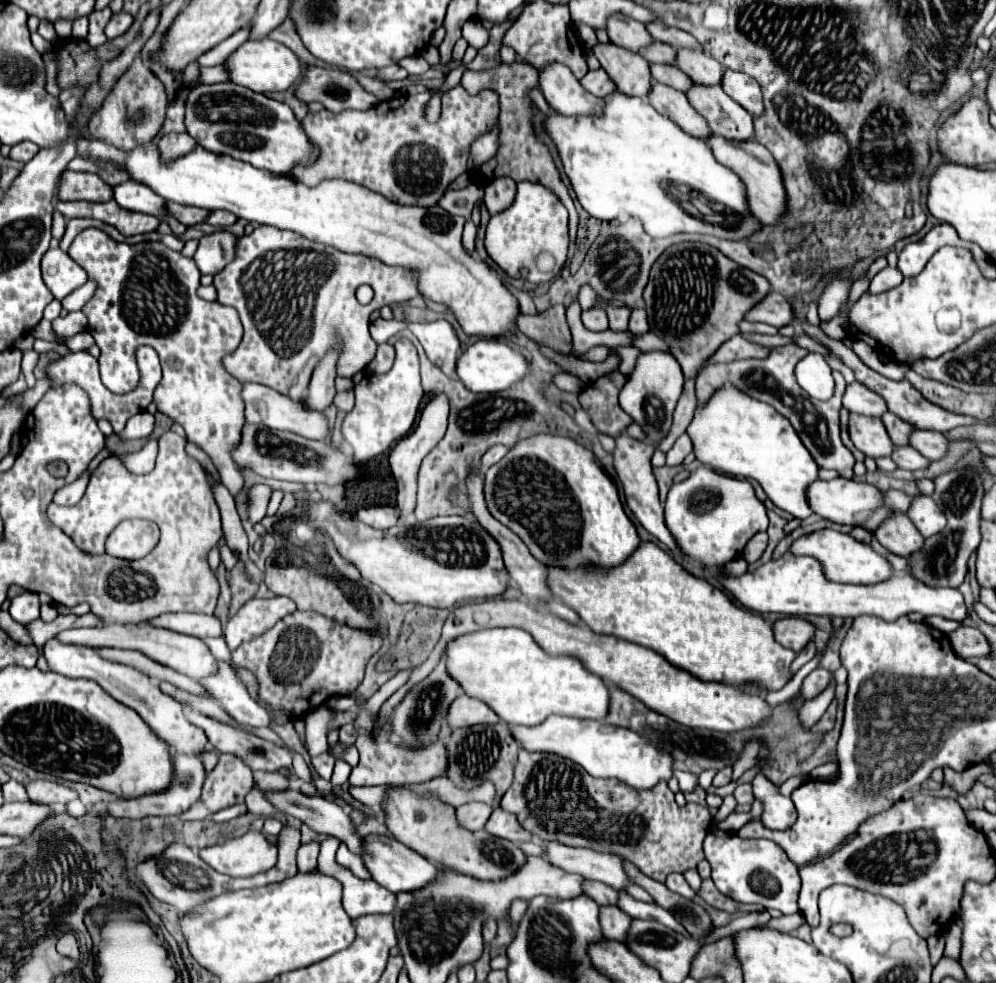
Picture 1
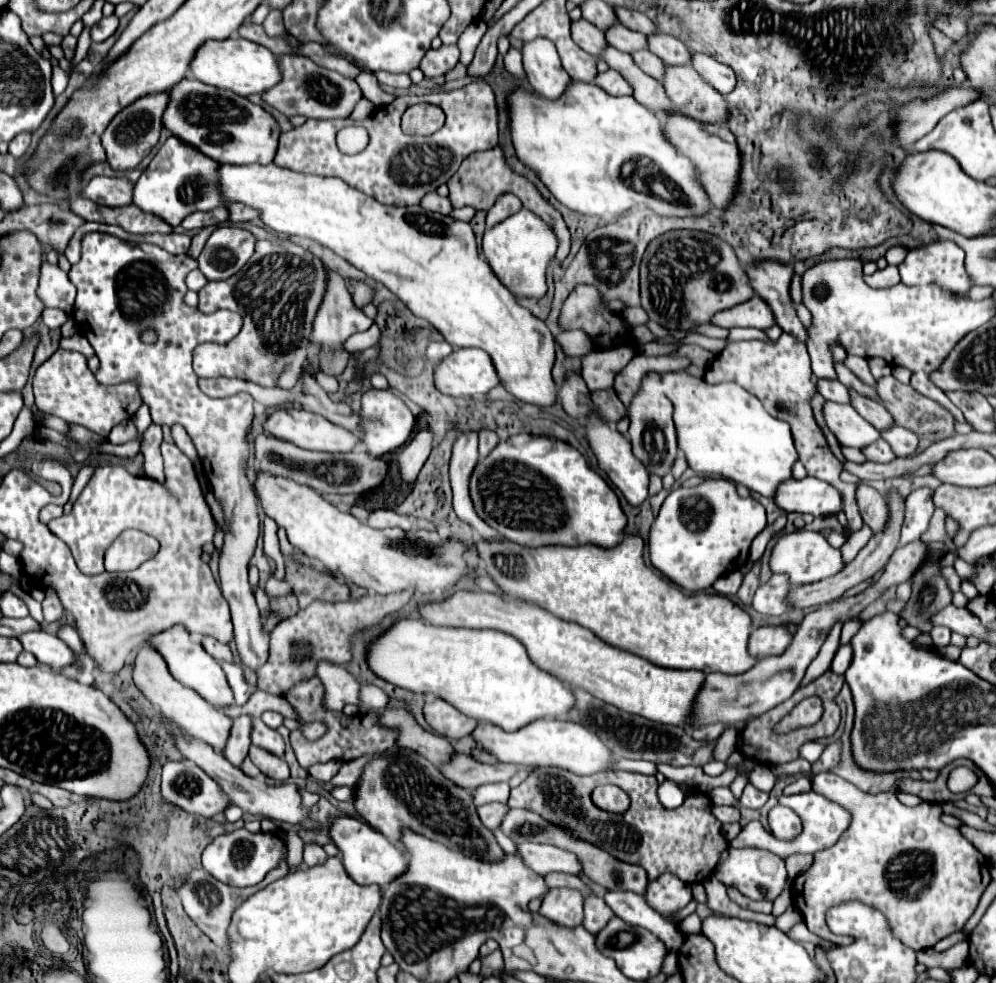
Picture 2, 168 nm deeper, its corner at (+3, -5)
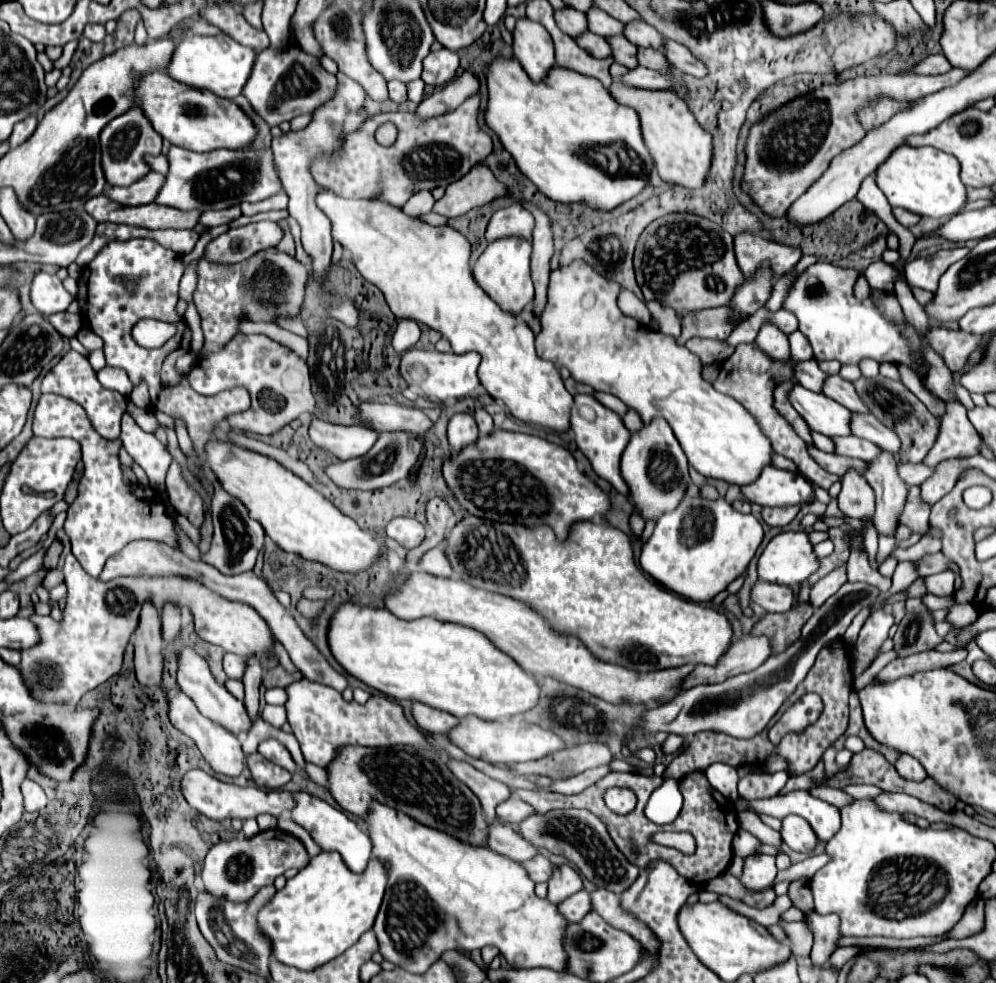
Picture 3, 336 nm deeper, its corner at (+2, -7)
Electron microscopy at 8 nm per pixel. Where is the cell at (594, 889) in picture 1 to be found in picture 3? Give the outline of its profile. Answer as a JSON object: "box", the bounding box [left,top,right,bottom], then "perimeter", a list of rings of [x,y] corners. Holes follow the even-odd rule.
{"box":[523,855,553,883],"perimeter":[[[537,855],[535,859],[523,863],[523,867],[529,871],[531,879],[535,883],[541,883],[541,881],[549,881],[549,875],[553,875],[553,863],[549,859],[545,859],[543,855]]]}

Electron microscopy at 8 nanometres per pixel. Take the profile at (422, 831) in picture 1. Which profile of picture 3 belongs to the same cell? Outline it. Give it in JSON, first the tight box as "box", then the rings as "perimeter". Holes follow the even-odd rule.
{"box":[327,745,487,847],"perimeter":[[[395,745],[395,747],[345,747],[341,749],[339,757],[331,761],[327,767],[329,773],[329,791],[335,797],[335,801],[341,805],[351,815],[357,817],[367,817],[371,813],[371,801],[379,801],[383,805],[395,807],[397,811],[403,811],[411,819],[415,819],[421,825],[427,825],[431,829],[439,829],[457,841],[469,843],[473,847],[481,847],[487,843],[487,823],[483,817],[481,803],[477,795],[461,783],[447,767],[447,763],[433,751],[421,749],[421,747],[411,747],[411,745]]]}

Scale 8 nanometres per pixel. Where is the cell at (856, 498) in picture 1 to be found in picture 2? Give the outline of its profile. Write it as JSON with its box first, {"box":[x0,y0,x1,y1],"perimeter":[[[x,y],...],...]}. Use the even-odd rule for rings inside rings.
{"box":[774,477,842,517],"perimeter":[[[814,477],[786,479],[778,485],[774,503],[786,513],[810,513],[814,517],[834,515],[842,509],[838,491]]]}

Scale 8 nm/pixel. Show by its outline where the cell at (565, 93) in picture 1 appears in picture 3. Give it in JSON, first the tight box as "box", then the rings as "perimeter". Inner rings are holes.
{"box":[513,19,555,81],"perimeter":[[[517,19],[515,31],[513,31],[513,55],[527,71],[527,75],[533,81],[543,81],[549,75],[549,69],[555,67],[555,53],[553,53],[553,41],[541,25],[535,21]]]}

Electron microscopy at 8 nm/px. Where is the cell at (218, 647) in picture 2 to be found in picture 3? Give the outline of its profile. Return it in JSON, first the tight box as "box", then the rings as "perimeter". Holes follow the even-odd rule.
{"box":[223,653,245,679],"perimeter":[[[225,653],[225,657],[223,657],[223,669],[225,669],[227,677],[241,679],[243,673],[245,673],[245,661],[243,661],[243,657],[237,657],[237,655],[231,655],[231,653]]]}

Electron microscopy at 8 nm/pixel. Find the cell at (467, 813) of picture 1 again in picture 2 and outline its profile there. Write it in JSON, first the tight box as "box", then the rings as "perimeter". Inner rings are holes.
{"box":[478,803,508,829],"perimeter":[[[488,803],[488,805],[482,805],[478,807],[478,815],[482,819],[482,823],[488,827],[488,829],[496,829],[500,827],[500,823],[504,821],[508,813],[508,805],[506,803]]]}

